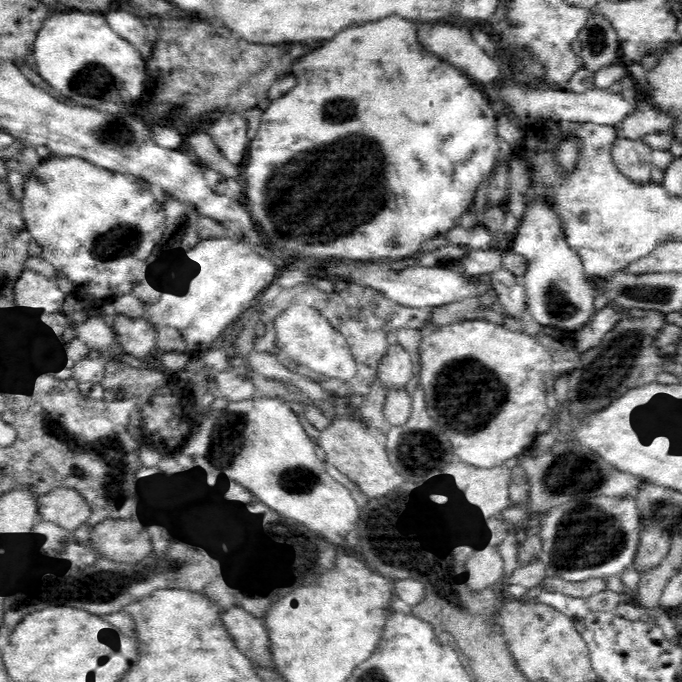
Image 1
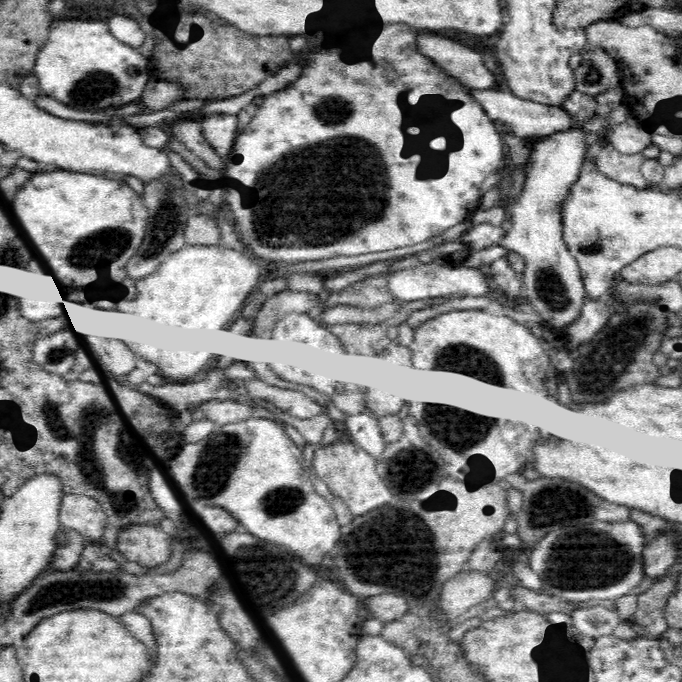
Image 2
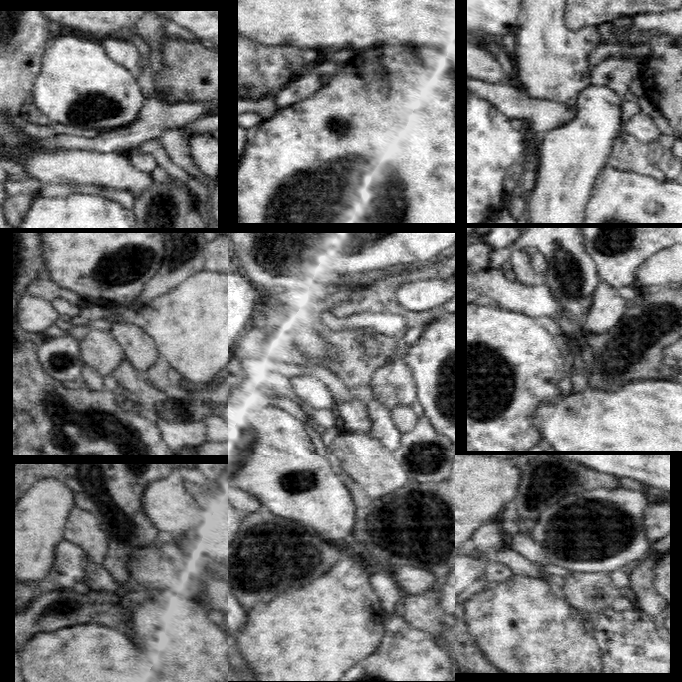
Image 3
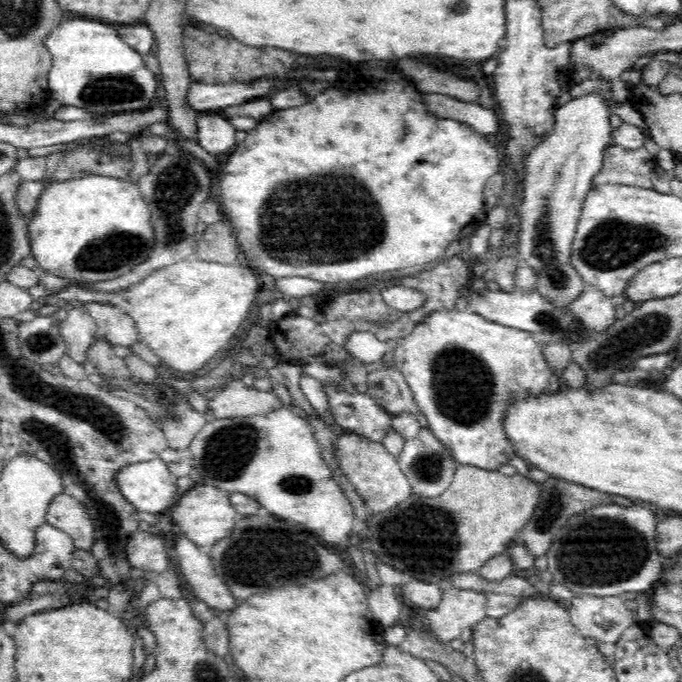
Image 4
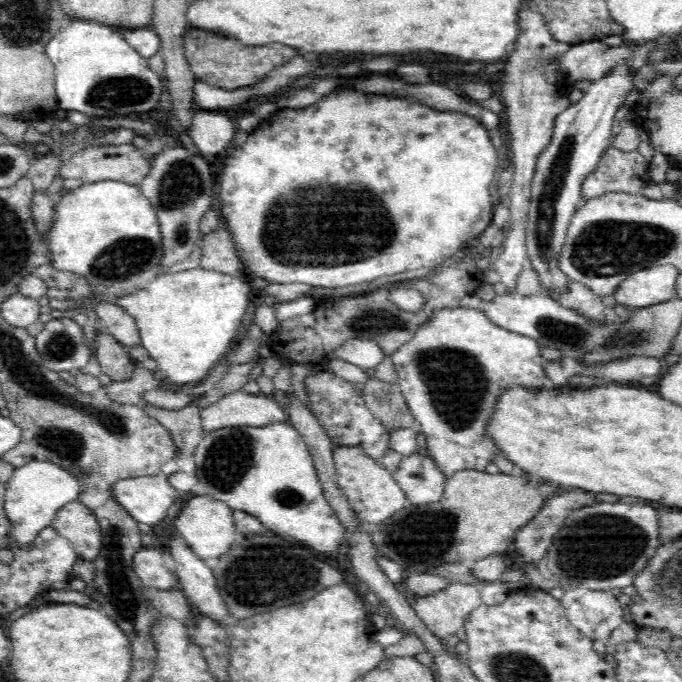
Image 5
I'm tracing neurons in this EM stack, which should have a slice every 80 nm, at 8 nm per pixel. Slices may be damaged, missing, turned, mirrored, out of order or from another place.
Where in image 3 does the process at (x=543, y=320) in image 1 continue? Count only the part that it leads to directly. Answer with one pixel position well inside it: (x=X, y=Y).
(x=572, y=156)

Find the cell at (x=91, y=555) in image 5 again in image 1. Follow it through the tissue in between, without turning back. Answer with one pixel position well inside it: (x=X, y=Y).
(x=65, y=506)

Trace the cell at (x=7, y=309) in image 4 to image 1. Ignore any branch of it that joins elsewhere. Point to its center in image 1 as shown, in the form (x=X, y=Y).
(x=35, y=293)

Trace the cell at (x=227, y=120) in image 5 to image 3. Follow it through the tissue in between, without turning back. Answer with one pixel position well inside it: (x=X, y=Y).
(x=210, y=154)

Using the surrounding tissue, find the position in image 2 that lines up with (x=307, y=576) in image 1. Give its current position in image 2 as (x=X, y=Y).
(x=276, y=599)

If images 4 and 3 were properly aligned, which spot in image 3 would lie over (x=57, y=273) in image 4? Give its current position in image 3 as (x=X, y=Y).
(x=78, y=290)

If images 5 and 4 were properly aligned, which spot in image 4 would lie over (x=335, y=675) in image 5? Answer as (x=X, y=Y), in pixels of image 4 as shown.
(x=335, y=668)

